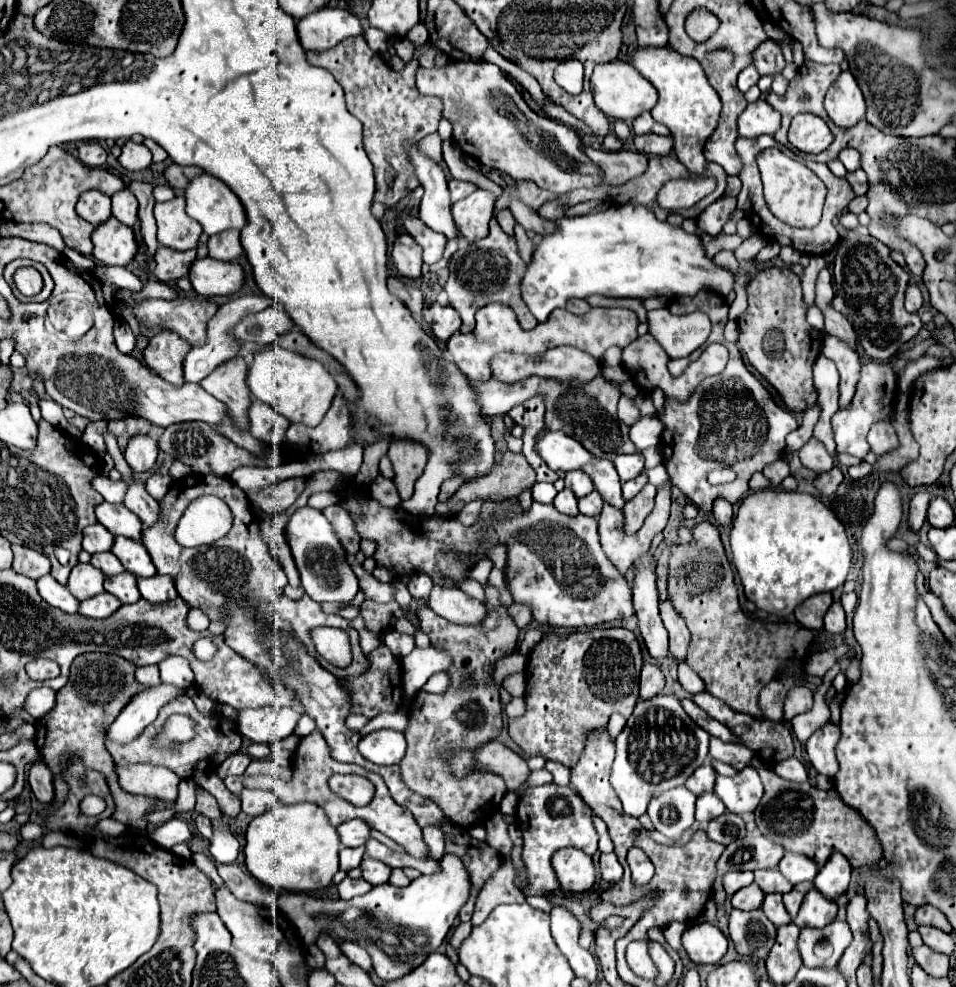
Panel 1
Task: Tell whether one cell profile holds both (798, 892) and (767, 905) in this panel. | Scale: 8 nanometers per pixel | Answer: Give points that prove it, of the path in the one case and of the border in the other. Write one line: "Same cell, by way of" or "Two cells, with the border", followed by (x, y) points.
Two cells, with the border (783, 895), (784, 906), (786, 907), (788, 914), (790, 914), (791, 919), (793, 919)

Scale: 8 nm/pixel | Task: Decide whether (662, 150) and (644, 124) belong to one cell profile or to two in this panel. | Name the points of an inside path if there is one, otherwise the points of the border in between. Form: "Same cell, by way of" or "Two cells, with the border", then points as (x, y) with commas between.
Two cells, with the border (635, 136), (651, 133), (659, 134), (660, 136), (671, 136)

